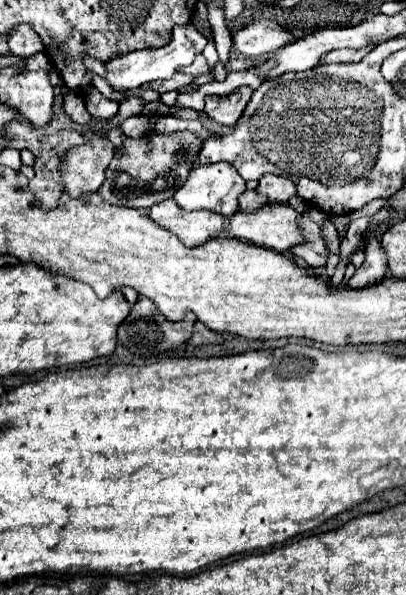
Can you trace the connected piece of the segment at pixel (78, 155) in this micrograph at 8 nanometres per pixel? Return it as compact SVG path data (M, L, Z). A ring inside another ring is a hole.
M93 137L89 143L69 149L59 165L63 177L63 191L75 199L97 191L105 181L103 169L109 165L113 155L115 147L103 137ZM99 167L103 169L99 171Z

